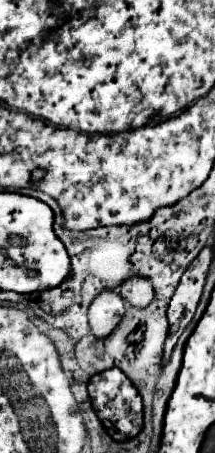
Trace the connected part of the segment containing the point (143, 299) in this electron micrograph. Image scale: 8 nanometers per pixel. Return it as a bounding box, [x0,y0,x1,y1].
[120,279,154,307]

